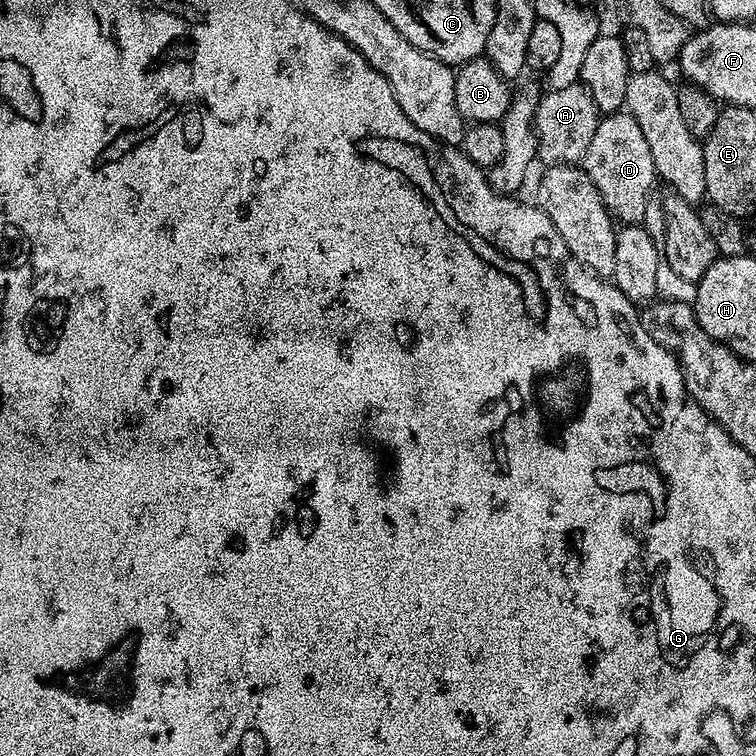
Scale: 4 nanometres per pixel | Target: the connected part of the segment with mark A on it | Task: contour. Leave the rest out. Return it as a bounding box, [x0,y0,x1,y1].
[533,82,602,165]

